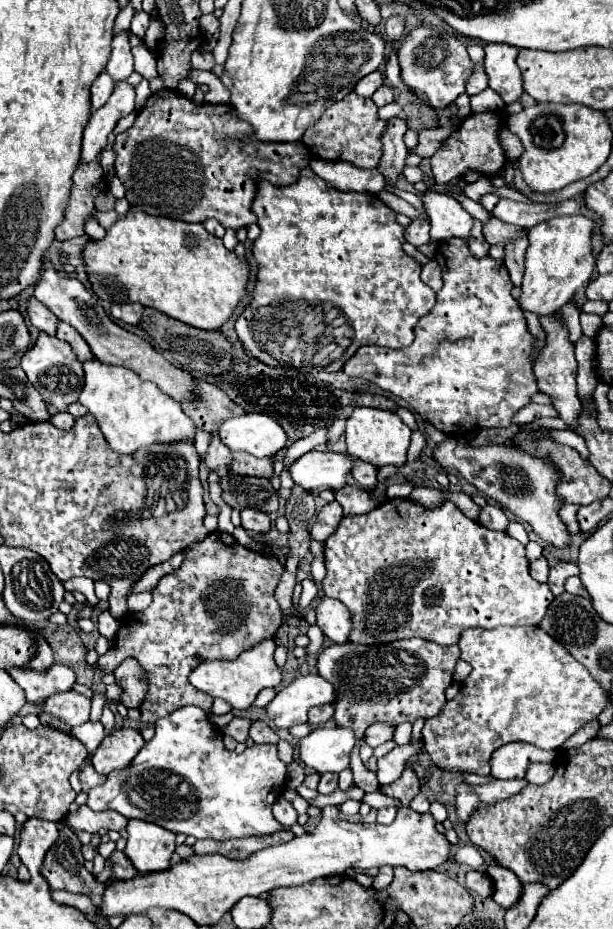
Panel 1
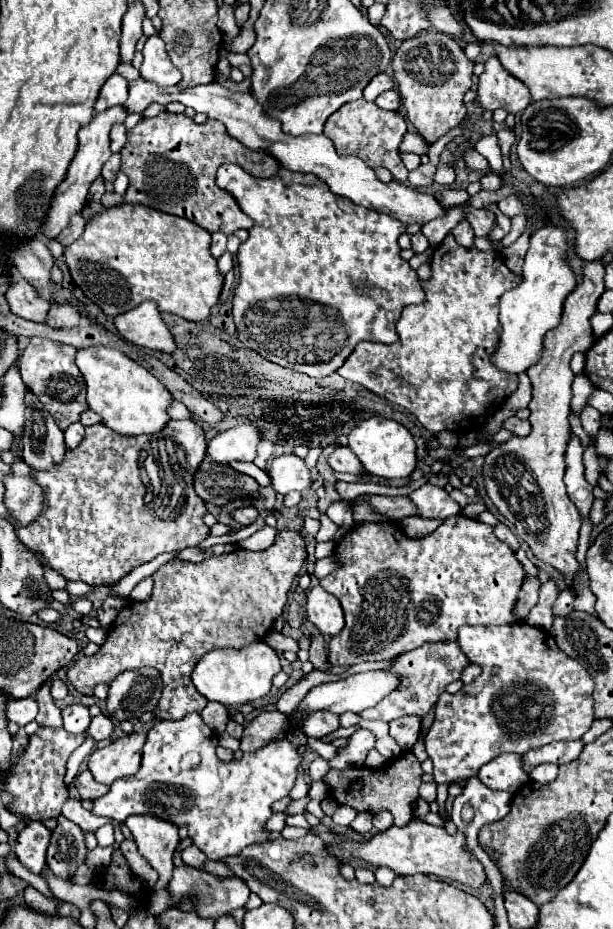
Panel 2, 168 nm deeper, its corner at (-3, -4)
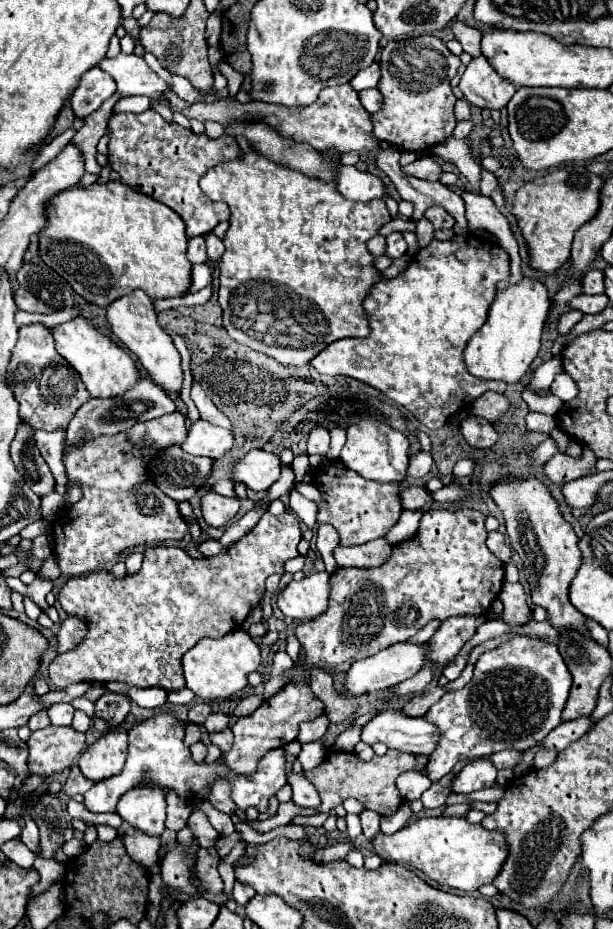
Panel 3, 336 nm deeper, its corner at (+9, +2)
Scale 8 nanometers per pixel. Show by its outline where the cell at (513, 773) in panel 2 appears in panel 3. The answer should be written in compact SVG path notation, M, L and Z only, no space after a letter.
M489 758L471 760L463 766L463 770L457 774L453 782L453 792L475 792L493 786L497 780L497 768L491 764Z

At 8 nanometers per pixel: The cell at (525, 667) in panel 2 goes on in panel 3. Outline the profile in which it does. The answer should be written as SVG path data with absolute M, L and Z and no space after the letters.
M513 634L509 640L499 644L495 650L483 652L475 664L471 682L453 694L445 694L425 714L425 718L439 728L441 736L439 736L437 748L429 756L427 768L425 768L425 774L429 776L431 782L435 783L422 794L423 807L426 809L439 808L446 804L446 800L451 794L450 787L443 787L438 782L453 772L457 762L491 756L501 750L527 750L527 748L535 746L537 742L541 742L555 726L561 724L561 712L569 700L571 686L573 686L571 672L567 670L557 646L549 644L545 640Z

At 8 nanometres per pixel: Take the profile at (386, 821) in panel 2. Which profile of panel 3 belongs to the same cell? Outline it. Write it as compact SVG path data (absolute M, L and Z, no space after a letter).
M363 810L359 814L361 818L361 826L363 826L363 834L371 840L371 836L375 836L375 832L379 832L379 822L381 822L381 816L373 810Z

